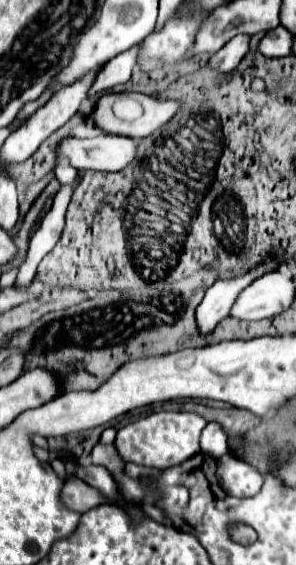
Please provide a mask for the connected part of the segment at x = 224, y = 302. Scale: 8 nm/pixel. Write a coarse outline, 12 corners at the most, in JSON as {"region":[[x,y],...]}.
{"region":[[275,258],[233,280],[219,280],[197,308],[197,330],[207,336],[229,314],[239,292],[277,268]]}

